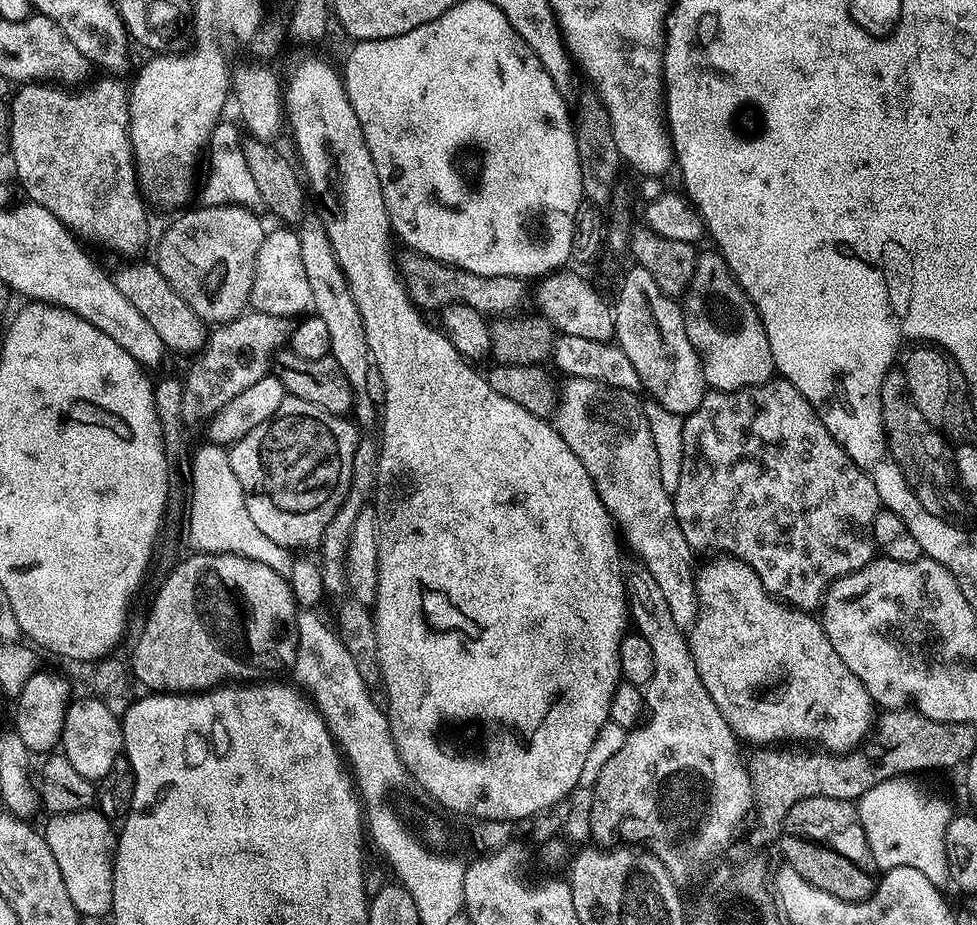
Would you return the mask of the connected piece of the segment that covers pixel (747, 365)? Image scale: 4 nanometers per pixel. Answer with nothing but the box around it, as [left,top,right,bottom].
[682,251,776,392]

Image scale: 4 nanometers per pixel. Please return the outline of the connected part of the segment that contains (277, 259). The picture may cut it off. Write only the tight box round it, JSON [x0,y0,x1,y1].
[248,226,312,318]

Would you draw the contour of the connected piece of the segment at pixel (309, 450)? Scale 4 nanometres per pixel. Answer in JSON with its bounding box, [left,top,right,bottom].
[228,395,358,550]

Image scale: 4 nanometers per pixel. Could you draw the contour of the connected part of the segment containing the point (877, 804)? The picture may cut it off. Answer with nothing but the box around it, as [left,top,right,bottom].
[858,778,954,890]

